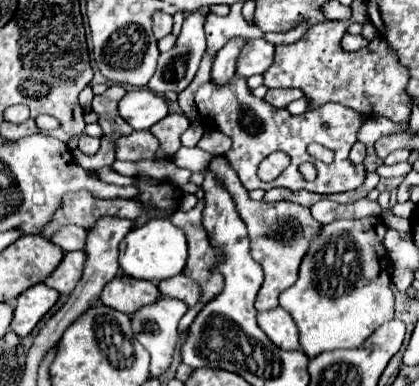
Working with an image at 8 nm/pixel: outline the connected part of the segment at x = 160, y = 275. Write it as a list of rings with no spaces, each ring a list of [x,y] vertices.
[[[151,220],[147,224],[143,224],[141,228],[131,230],[121,246],[119,246],[119,264],[121,270],[131,276],[131,278],[139,278],[139,280],[151,280],[151,282],[161,282],[167,278],[173,278],[177,274],[183,272],[187,262],[187,240],[181,228],[177,228],[171,220]]]

